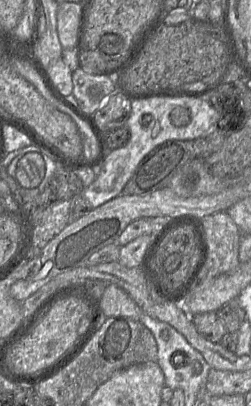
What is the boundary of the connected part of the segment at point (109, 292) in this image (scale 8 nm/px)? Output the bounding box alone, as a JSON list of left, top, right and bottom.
[99,284,143,321]

